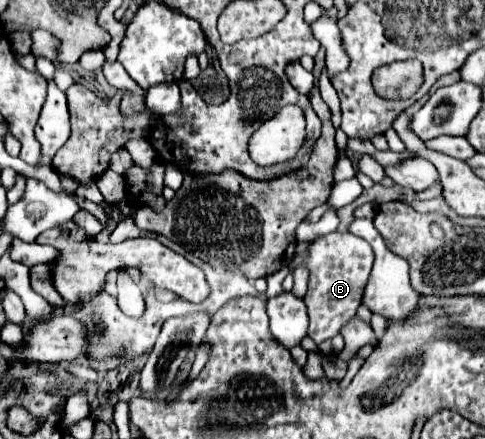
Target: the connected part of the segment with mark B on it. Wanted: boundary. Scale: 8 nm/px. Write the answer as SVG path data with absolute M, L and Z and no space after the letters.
M333 232L317 238L305 256L297 254L289 264L289 270L295 270L301 264L305 264L309 270L309 290L303 298L309 312L309 336L319 344L321 340L337 336L341 328L356 315L373 266L373 250L363 238Z

